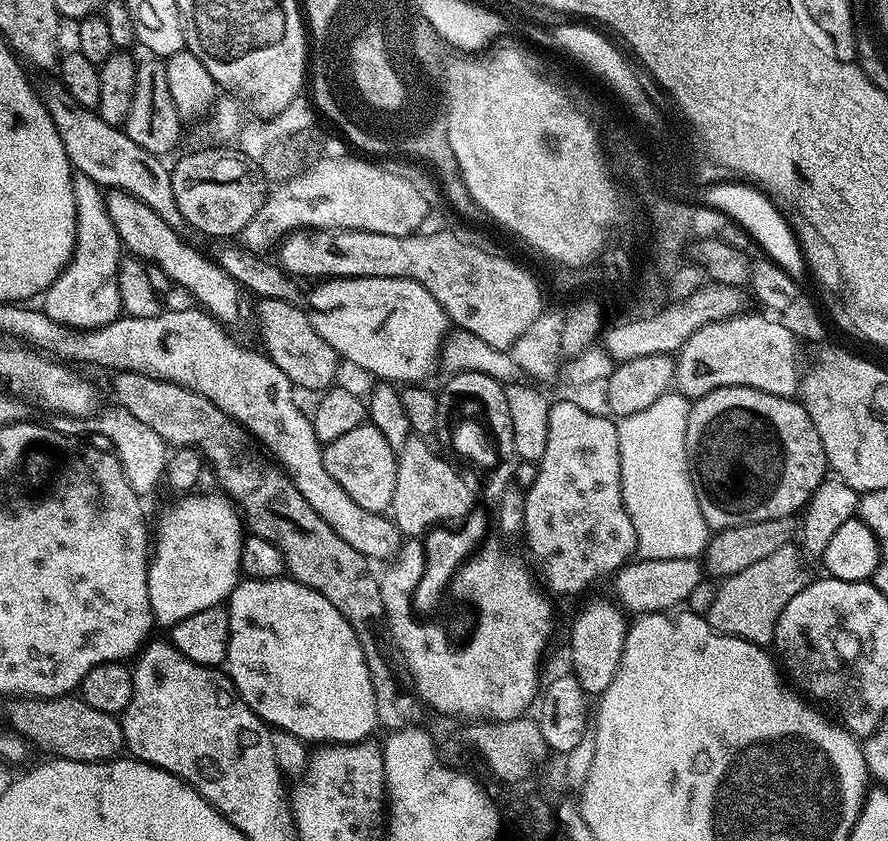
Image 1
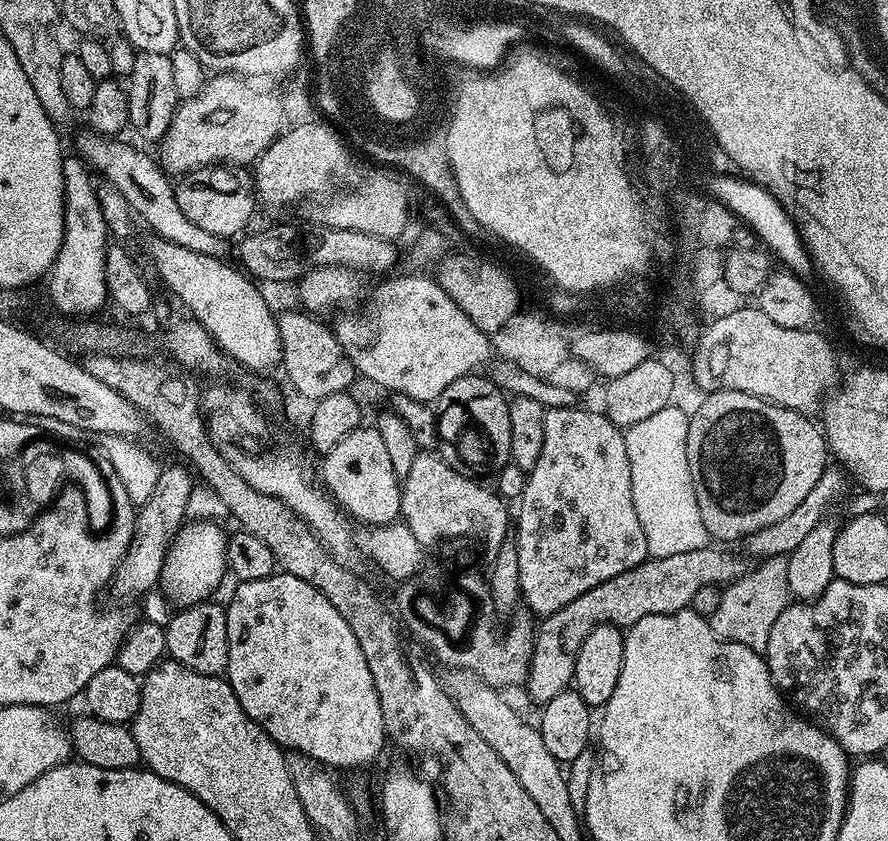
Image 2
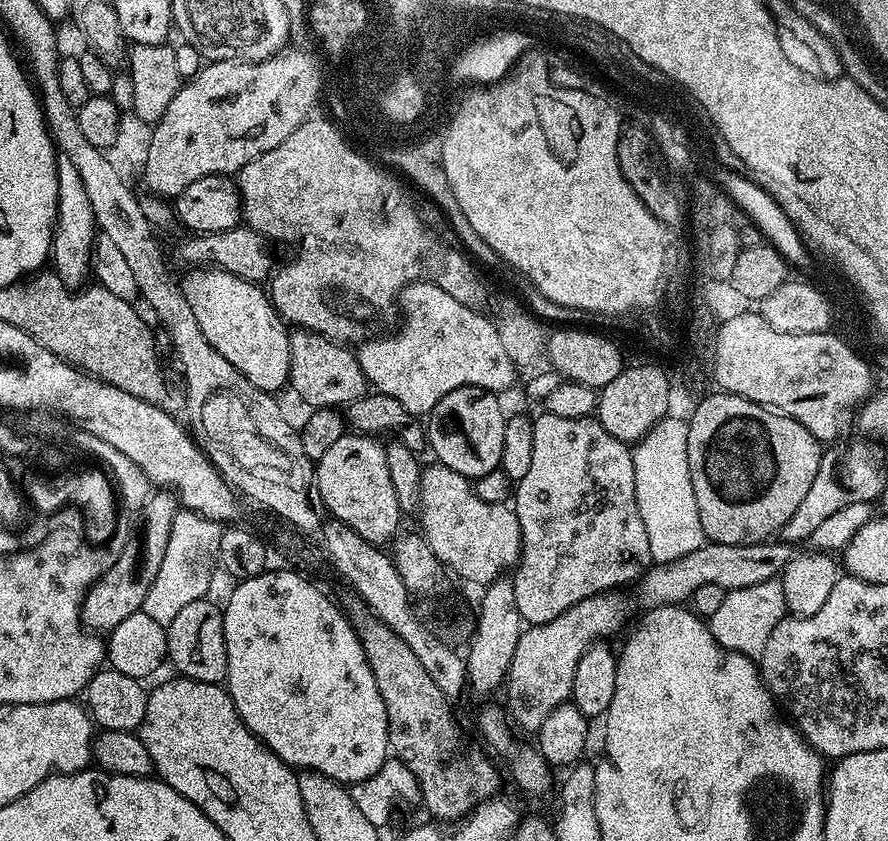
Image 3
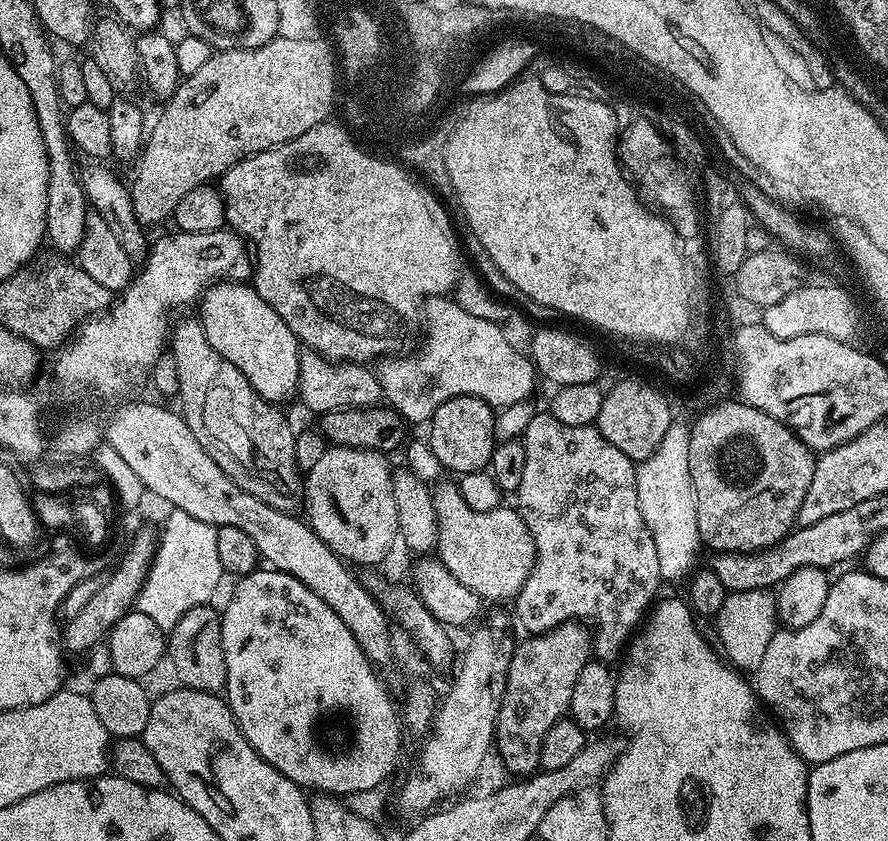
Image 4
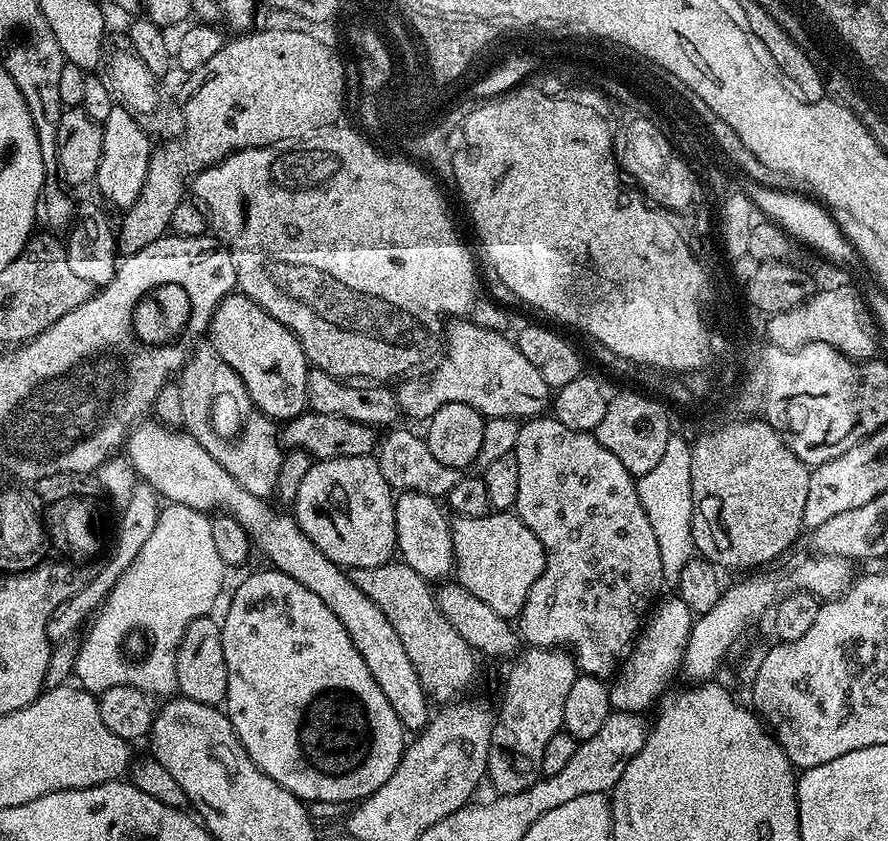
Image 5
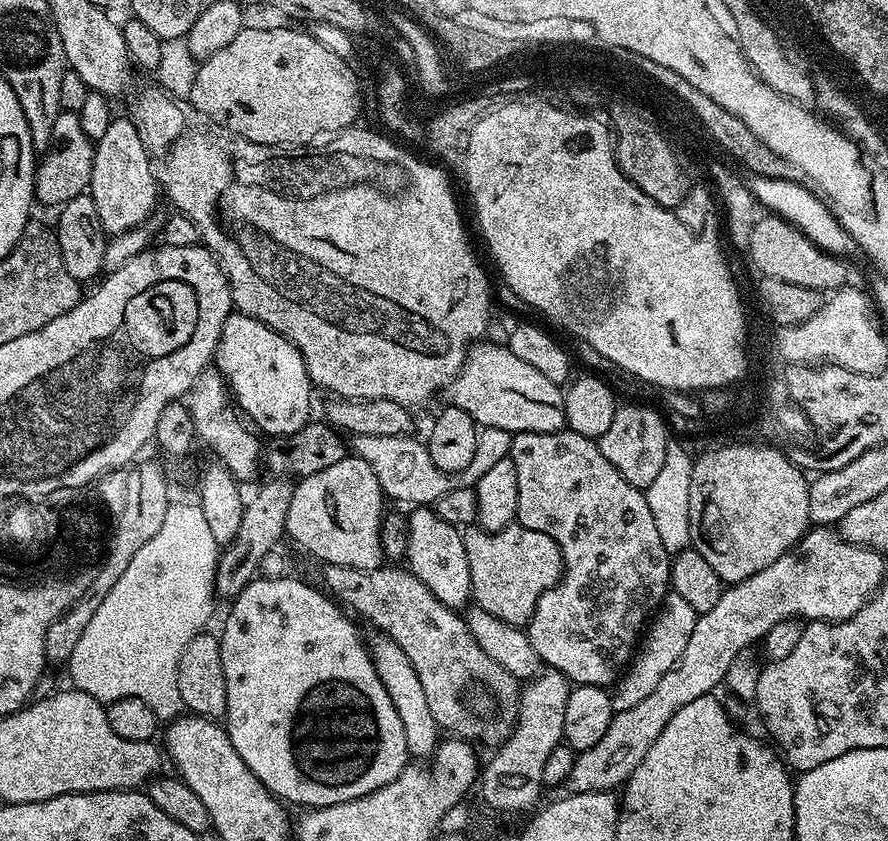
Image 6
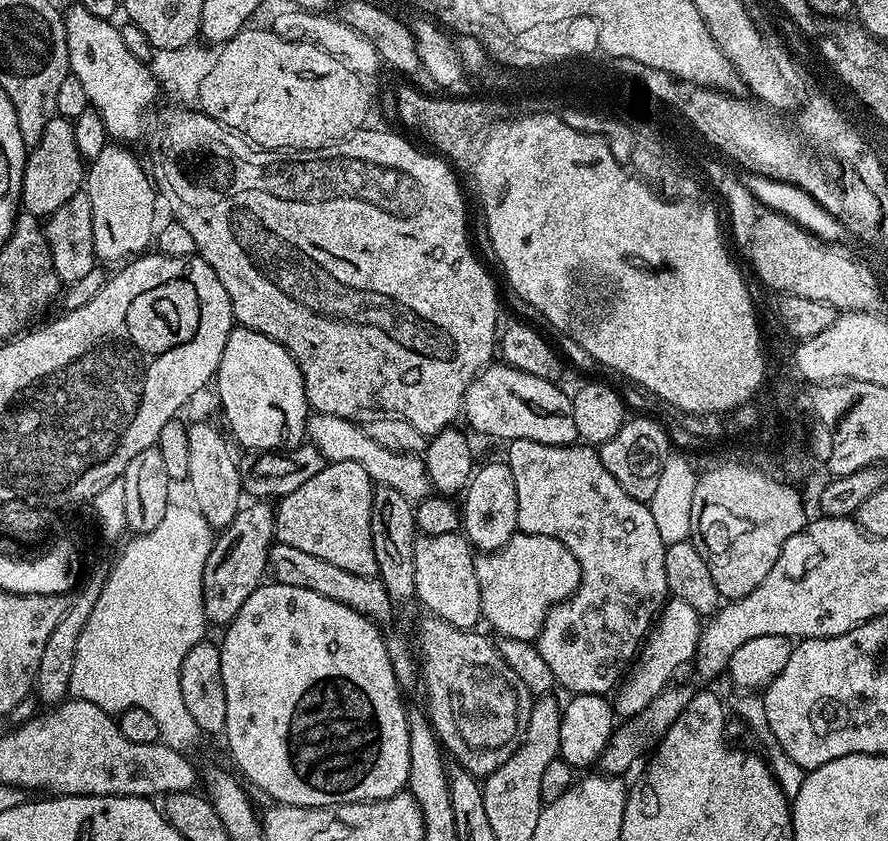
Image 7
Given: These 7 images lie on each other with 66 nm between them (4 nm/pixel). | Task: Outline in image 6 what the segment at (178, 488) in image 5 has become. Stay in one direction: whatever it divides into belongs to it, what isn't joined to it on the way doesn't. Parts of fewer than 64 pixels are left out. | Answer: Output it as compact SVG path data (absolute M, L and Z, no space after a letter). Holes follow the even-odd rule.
M376 630L369 633L366 636L366 647L374 662L374 670L378 670L378 678L382 678L382 686L386 686L386 694L390 694L390 702L394 702L394 710L398 710L398 719L402 721L402 730L406 733L409 757L431 757L442 738L442 729L434 718L434 713L430 711L426 693L422 690L422 682L418 674L414 674L414 666L410 666L406 650L402 650L402 646L394 642L394 638Z

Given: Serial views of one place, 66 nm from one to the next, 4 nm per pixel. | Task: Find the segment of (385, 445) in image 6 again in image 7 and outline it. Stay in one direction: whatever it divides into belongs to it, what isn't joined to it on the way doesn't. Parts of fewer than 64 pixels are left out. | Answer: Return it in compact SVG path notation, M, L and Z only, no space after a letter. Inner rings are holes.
M312 414L308 418L307 439L321 452L328 462L354 462L361 473L364 472L373 481L373 485L390 486L390 490L398 490L407 500L419 502L429 495L430 483L428 471L423 459L410 452L388 450L378 442L374 442L371 431L356 425L355 419L346 416L325 416Z

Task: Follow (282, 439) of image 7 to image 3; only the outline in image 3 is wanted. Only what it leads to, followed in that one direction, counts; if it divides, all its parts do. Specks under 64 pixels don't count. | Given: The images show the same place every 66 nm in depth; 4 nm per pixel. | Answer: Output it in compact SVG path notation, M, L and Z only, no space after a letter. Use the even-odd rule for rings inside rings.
M196 266L185 280L179 281L180 291L183 292L186 302L190 302L190 310L194 310L194 318L202 334L206 334L206 342L234 366L249 380L255 388L273 394L279 393L279 388L289 383L290 374L290 328L283 316L272 305L269 293L264 292L259 283L243 280L240 276L230 274L224 268L215 266Z

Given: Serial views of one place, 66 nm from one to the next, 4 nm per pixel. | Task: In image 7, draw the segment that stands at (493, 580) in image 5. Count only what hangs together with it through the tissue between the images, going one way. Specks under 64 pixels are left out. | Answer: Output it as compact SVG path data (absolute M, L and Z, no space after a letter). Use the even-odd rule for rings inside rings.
M517 531L499 552L477 555L476 573L483 619L488 620L501 637L526 642L535 641L539 636L548 610L568 600L580 585L578 558L574 558L558 538L521 531Z

